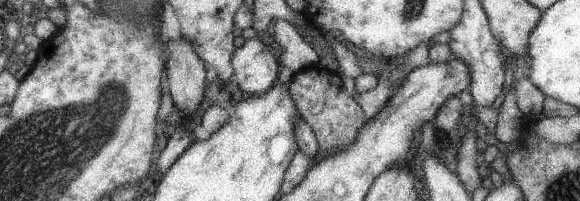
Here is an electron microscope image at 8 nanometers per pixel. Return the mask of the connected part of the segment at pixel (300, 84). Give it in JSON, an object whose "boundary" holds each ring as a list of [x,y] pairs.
{"boundary":[[[313,65],[293,73],[288,82],[288,93],[301,118],[313,131],[321,150],[341,150],[350,145],[358,134],[358,128],[365,123],[361,104],[343,90],[337,74],[321,70],[321,66]]]}

